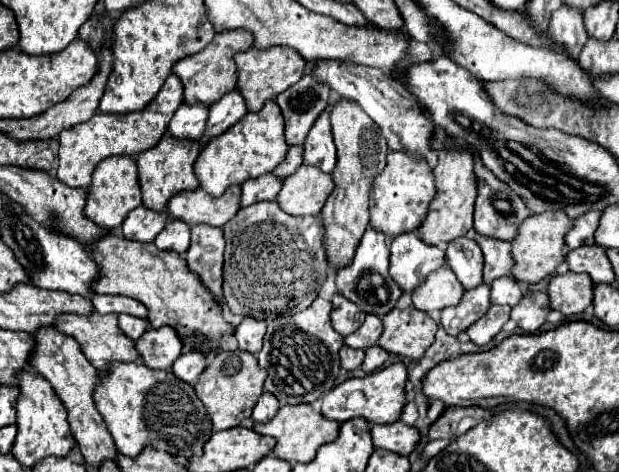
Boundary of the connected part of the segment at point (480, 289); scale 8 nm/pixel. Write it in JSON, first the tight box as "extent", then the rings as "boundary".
{"extent":[442,285,490,337],"boundary":[[[478,285],[464,293],[462,301],[456,307],[442,311],[442,327],[448,335],[458,337],[472,323],[476,323],[490,309],[490,287]]]}

